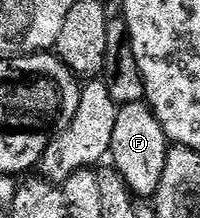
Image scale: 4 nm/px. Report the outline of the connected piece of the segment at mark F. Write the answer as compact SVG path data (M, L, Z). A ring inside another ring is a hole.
M142 102L123 104L118 107L115 118L115 135L111 137L109 147L111 164L125 179L134 197L156 197L170 147L168 138L163 134L163 126L159 126L159 118L155 118L148 104Z

